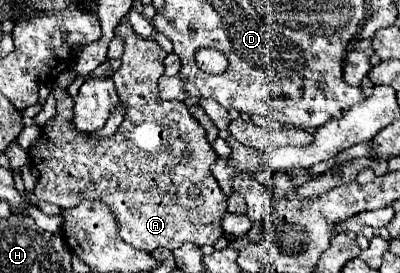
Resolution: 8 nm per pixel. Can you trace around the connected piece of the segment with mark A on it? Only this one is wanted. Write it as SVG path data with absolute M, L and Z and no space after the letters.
M122 22L116 28L116 36L124 38L124 54L122 66L114 72L112 80L116 84L116 92L120 102L126 104L124 122L110 138L94 138L86 132L72 128L74 102L66 88L54 86L52 94L56 98L56 114L50 118L36 144L30 148L30 158L34 168L38 170L38 184L34 188L34 196L42 202L56 204L60 208L72 208L82 200L100 200L108 206L108 210L116 216L120 238L126 244L132 244L136 250L154 252L156 248L180 248L184 242L192 244L214 244L222 236L220 220L226 214L226 196L218 188L210 166L216 160L212 144L206 140L204 128L178 100L162 100L158 96L158 78L164 74L164 58L166 52L158 46L156 40L144 40L138 36L132 26Z

